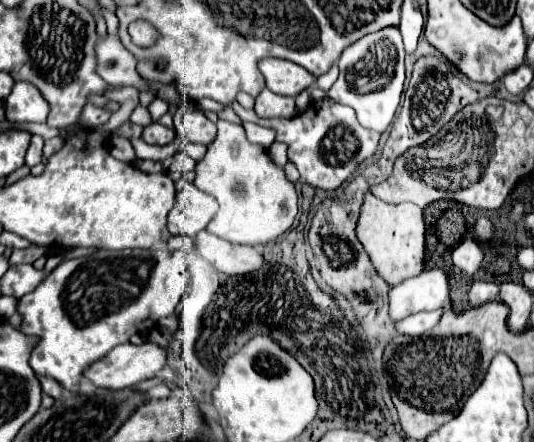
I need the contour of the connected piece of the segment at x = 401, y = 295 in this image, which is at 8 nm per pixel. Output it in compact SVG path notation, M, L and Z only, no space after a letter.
M424 269L420 275L390 285L388 315L390 319L404 319L410 313L440 309L448 295L448 277L442 269Z

